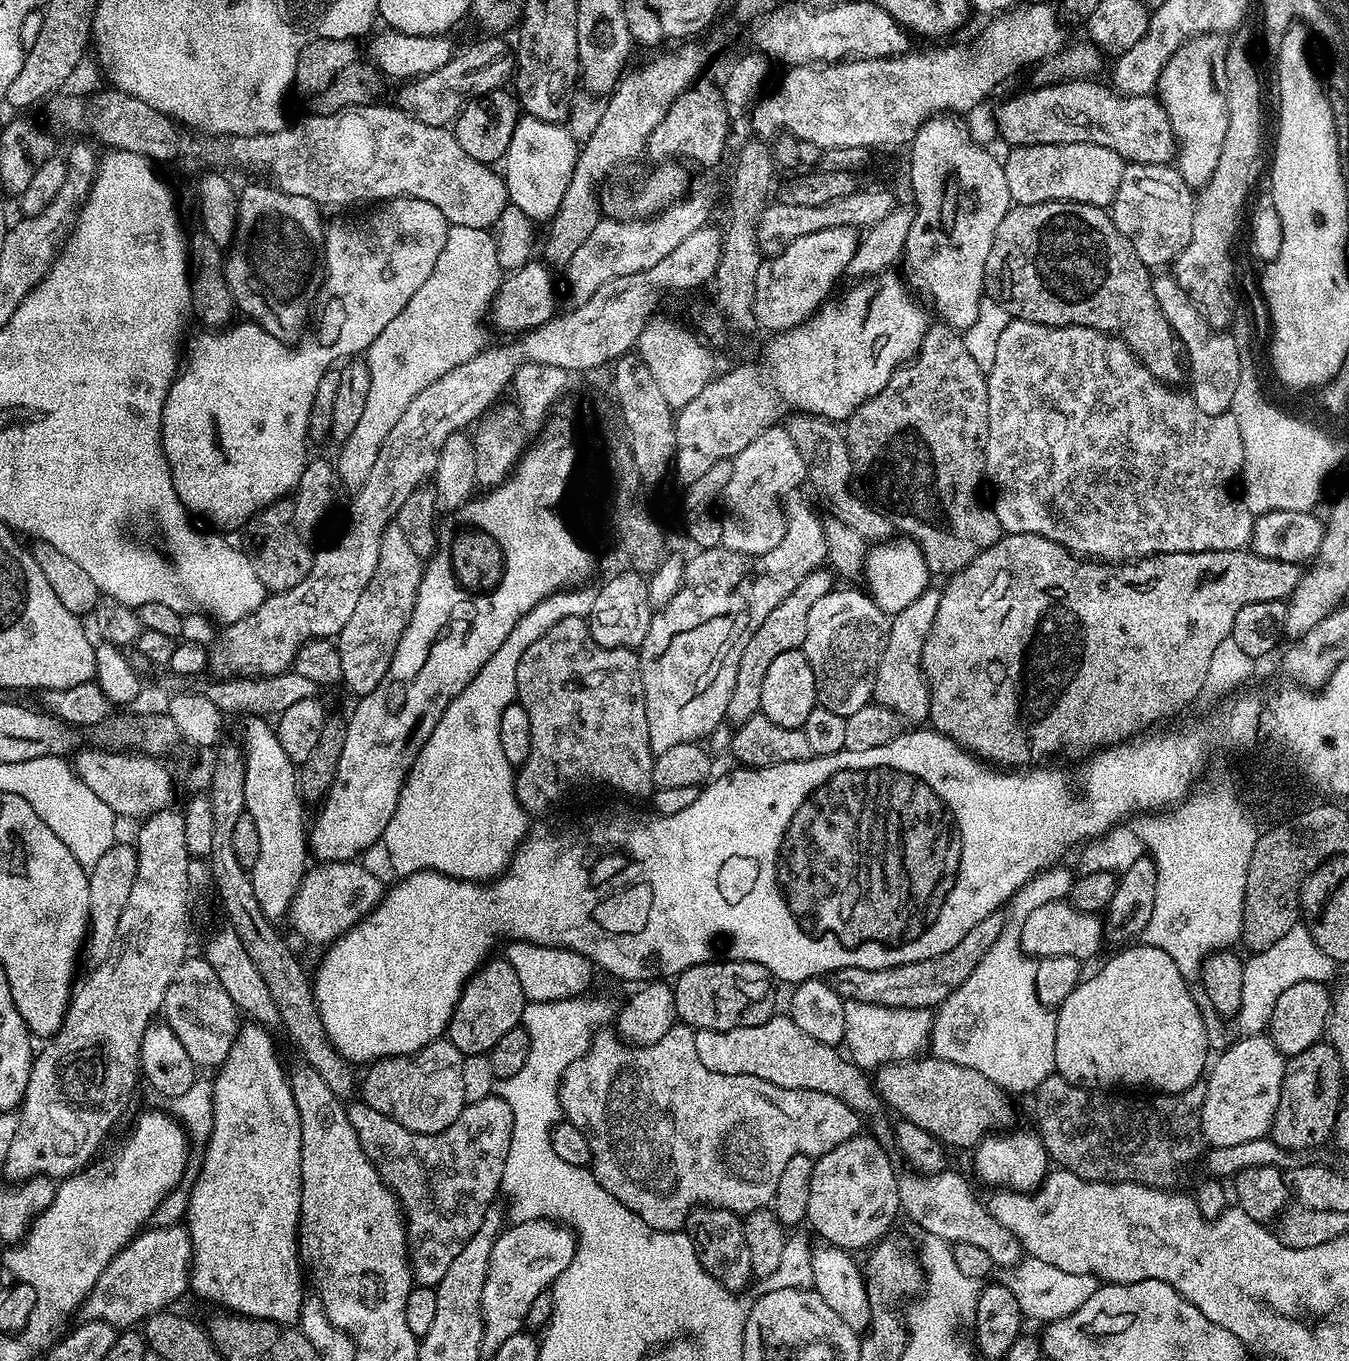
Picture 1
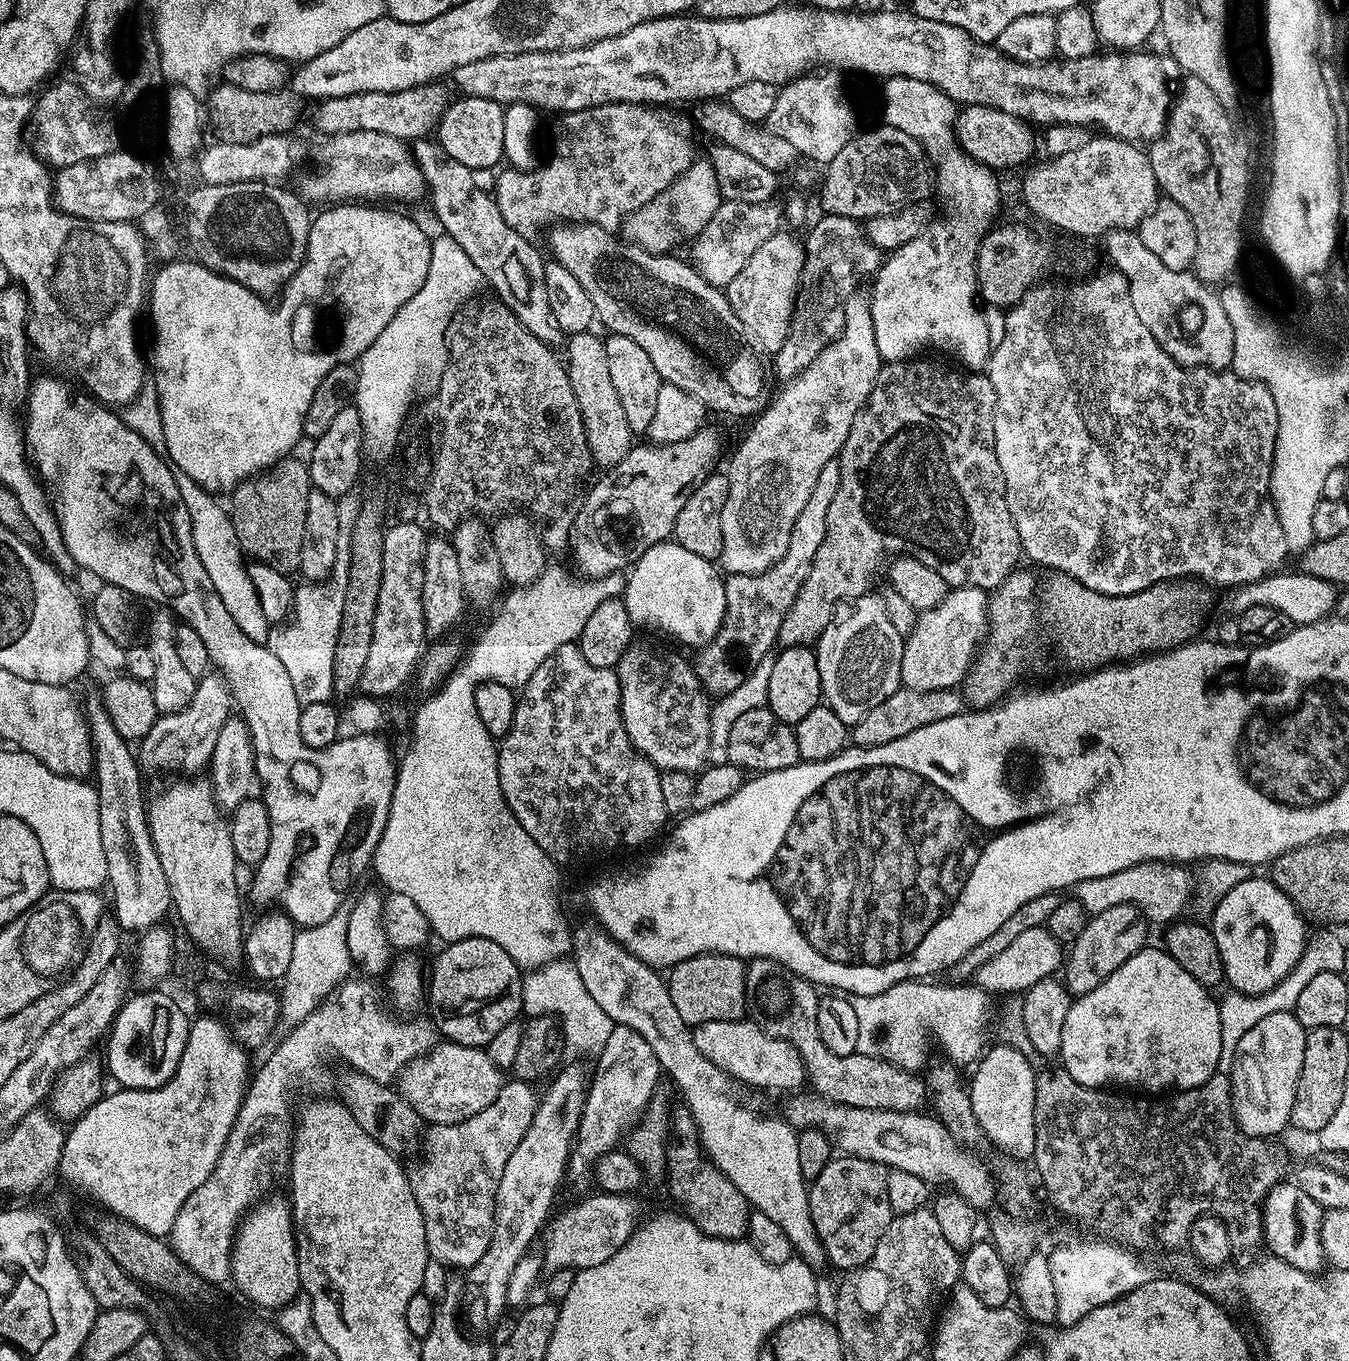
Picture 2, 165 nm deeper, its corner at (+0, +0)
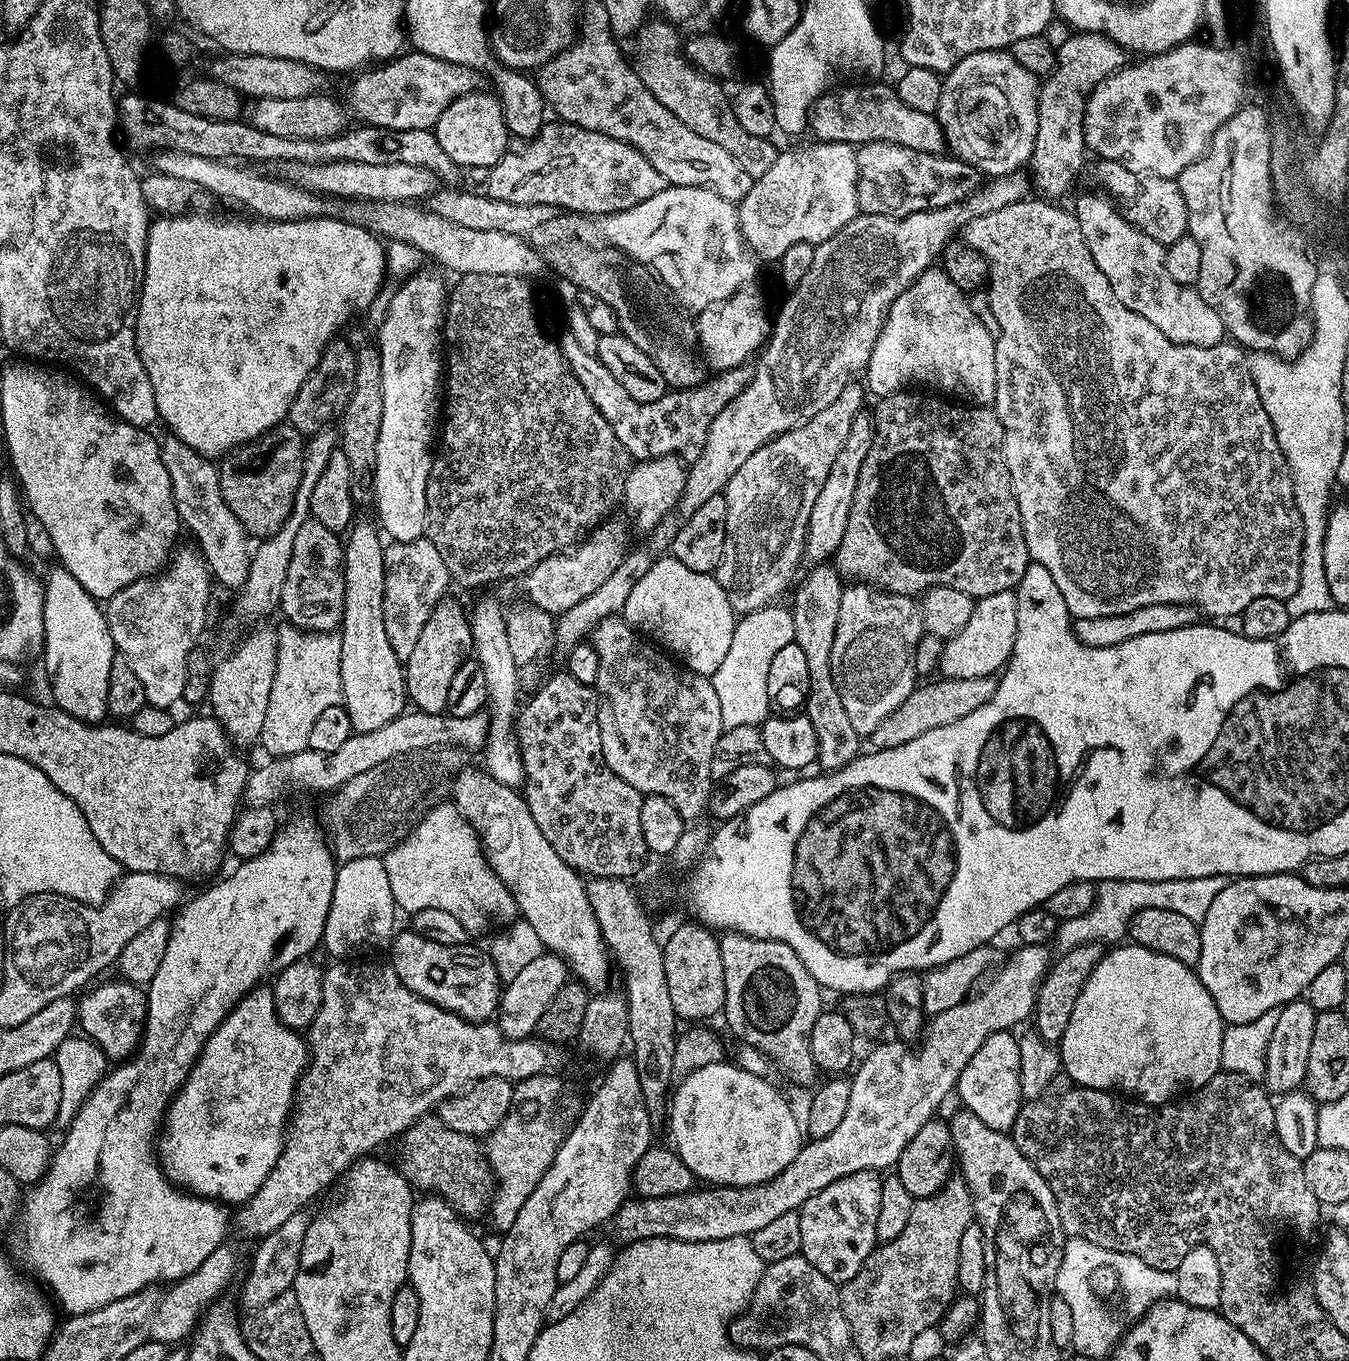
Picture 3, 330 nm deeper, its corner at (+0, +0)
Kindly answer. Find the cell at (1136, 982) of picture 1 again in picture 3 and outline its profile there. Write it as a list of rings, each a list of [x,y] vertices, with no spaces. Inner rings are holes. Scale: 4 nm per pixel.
[[[1128,942],[1105,951],[1090,978],[1086,978],[1066,1034],[1062,1034],[1058,1045],[1062,1072],[1075,1084],[1087,1088],[1115,1090],[1146,1104],[1167,1104],[1181,1094],[1206,1086],[1221,1071],[1225,1027],[1214,998],[1210,998],[1206,986],[1202,986],[1199,975],[1189,965]]]

